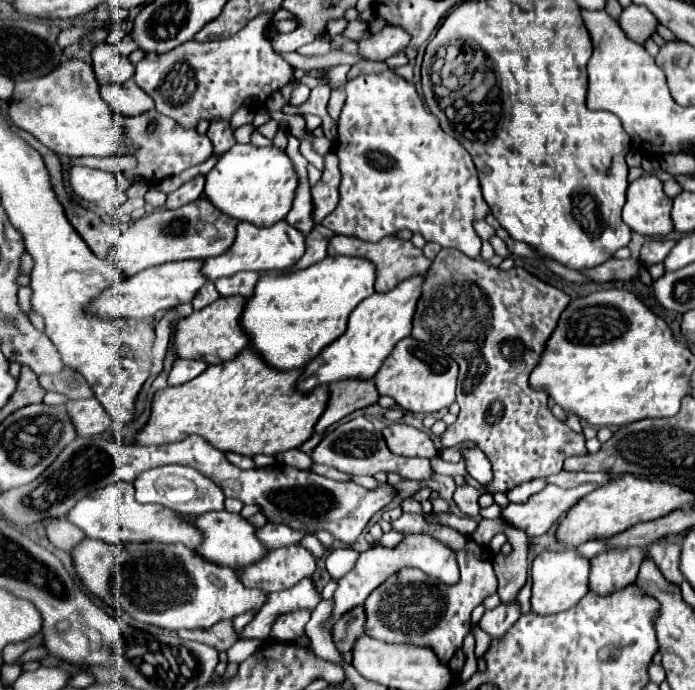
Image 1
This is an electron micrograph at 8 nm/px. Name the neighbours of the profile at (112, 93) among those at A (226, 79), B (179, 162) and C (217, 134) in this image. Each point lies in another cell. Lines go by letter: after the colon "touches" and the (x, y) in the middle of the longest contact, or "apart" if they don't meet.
A: touches (146, 93)
B: touches (135, 115)
C: apart

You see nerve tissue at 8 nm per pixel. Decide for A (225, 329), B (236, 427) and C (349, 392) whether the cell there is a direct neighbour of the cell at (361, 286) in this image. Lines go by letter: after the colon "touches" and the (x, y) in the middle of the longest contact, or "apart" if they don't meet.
A: touches (239, 323)
B: touches (267, 363)
C: apart

